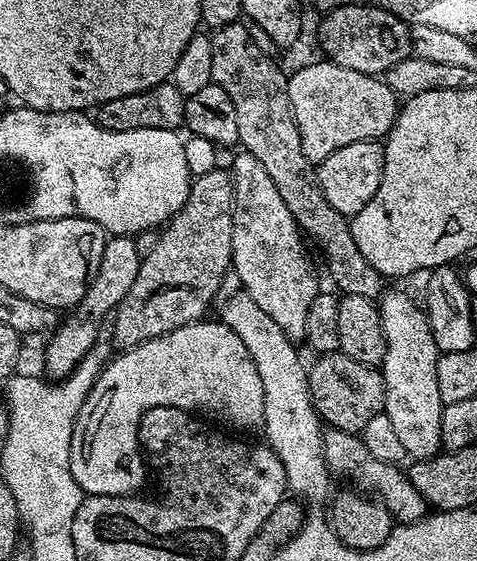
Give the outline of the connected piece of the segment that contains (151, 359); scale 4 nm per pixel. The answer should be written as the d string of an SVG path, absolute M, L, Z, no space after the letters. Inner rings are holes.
M223 322L206 323L182 326L164 336L144 341L136 348L113 355L101 368L76 419L70 446L70 470L74 474L74 482L78 482L84 493L90 496L129 496L145 487L143 458L139 456L140 419L152 408L183 408L193 414L209 412L212 416L221 416L236 428L259 429L263 425L262 378L258 378L250 350L242 346L242 338L238 338L238 334L234 334L234 330L227 328Z

